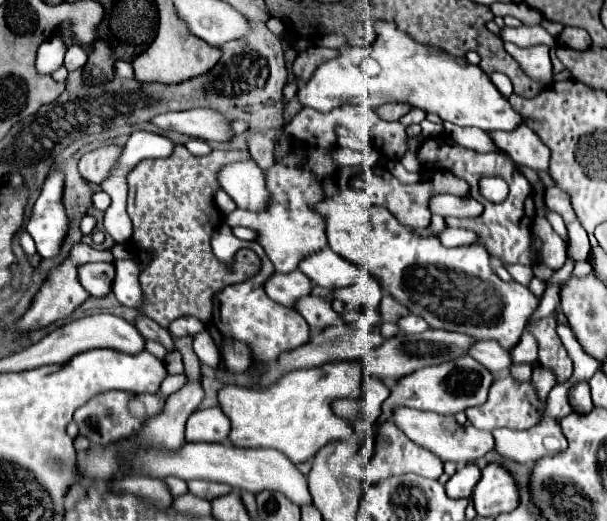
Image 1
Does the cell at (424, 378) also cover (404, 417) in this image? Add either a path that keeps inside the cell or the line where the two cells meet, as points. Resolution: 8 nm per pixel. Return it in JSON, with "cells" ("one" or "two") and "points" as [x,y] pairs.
{"cells":"two","points":[[392,417],[393,412],[397,407],[410,407],[421,411],[440,413],[441,415],[455,416]]}

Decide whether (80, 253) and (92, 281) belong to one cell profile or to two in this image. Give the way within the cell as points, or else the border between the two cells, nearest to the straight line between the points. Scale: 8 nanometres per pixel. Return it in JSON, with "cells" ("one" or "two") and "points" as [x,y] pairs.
{"cells":"two","points":[[90,296],[88,291],[84,289],[84,287],[78,280],[78,268],[82,264],[92,262],[114,263]]}

